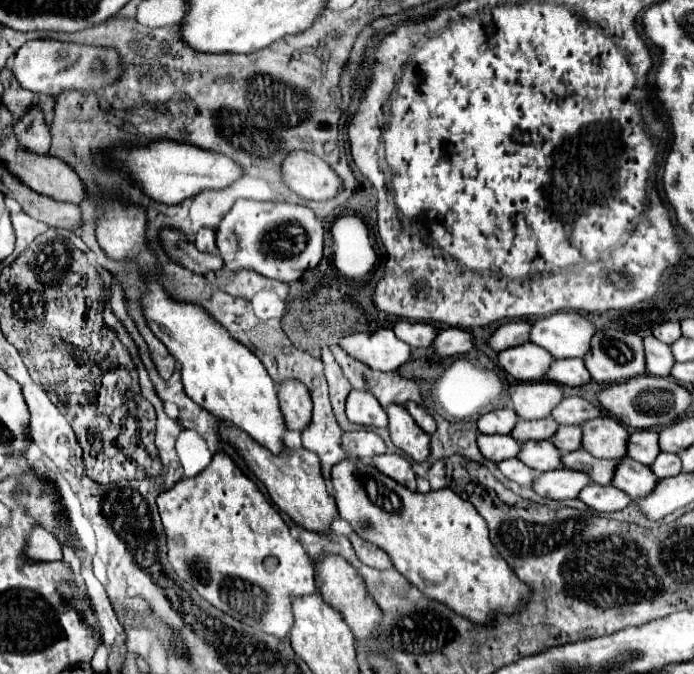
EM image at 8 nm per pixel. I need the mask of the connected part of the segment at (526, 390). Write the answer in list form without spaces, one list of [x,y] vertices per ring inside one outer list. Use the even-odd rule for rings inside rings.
[[[550,380],[518,382],[510,386],[510,398],[518,418],[538,420],[552,414],[552,410],[564,398],[564,390],[560,384],[554,384]]]

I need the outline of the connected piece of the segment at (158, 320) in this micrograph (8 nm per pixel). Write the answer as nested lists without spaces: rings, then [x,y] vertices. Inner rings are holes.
[[[156,282],[148,284],[142,304],[148,326],[182,366],[182,384],[186,394],[216,418],[232,422],[236,428],[244,430],[274,456],[282,454],[288,426],[278,406],[276,384],[268,376],[260,358],[256,358],[256,354],[252,354],[240,342],[232,340],[230,334],[206,310],[170,300]]]

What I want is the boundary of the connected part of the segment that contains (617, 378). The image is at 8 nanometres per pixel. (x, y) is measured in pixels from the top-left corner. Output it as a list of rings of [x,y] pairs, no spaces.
[[[600,330],[596,338],[592,338],[592,350],[584,356],[584,362],[592,374],[592,378],[600,384],[622,382],[634,378],[636,374],[646,374],[646,356],[642,336],[624,330]]]

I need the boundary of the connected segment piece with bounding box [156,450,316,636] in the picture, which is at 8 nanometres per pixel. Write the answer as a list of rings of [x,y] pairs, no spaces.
[[[218,450],[200,474],[182,478],[170,490],[162,492],[156,504],[166,530],[168,560],[182,580],[192,584],[212,606],[248,626],[252,624],[274,636],[286,636],[290,632],[294,620],[288,596],[312,594],[316,590],[314,566],[304,546],[290,536],[290,528],[284,524],[278,510],[224,450]]]

